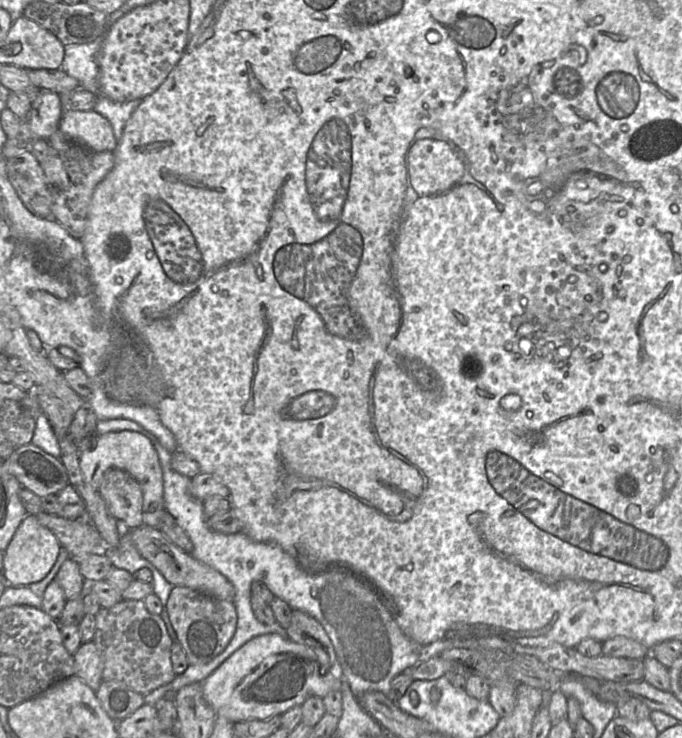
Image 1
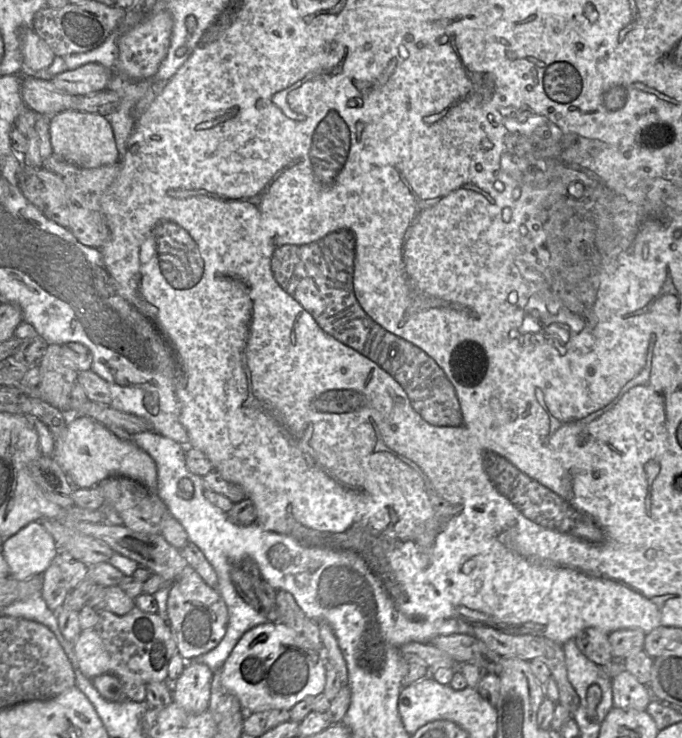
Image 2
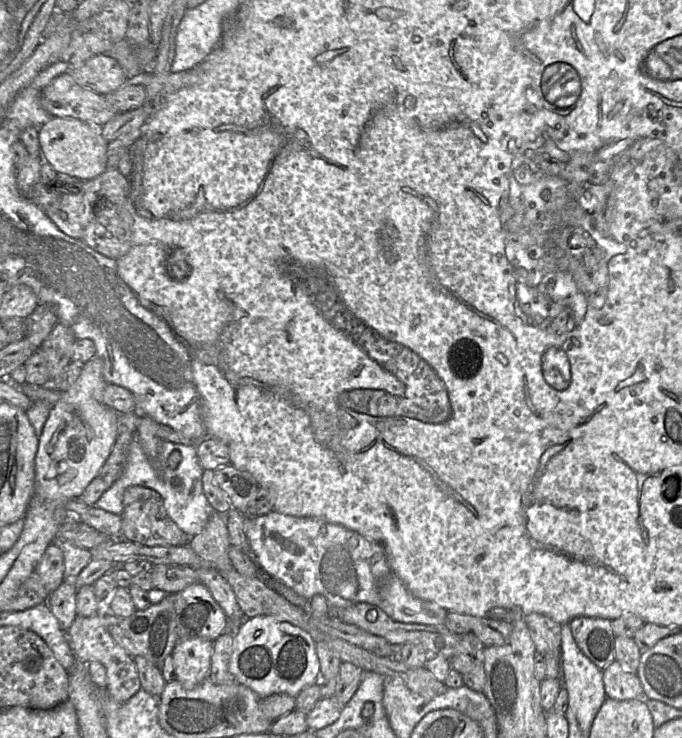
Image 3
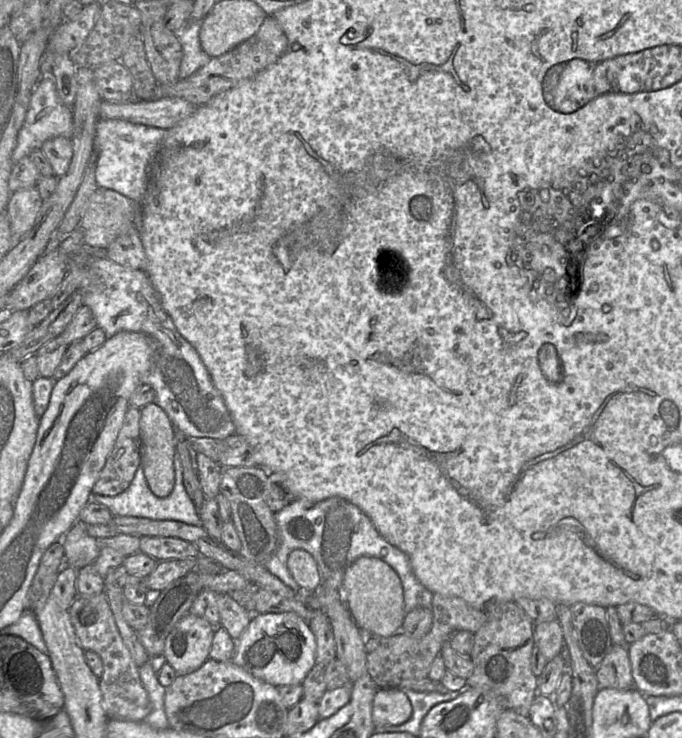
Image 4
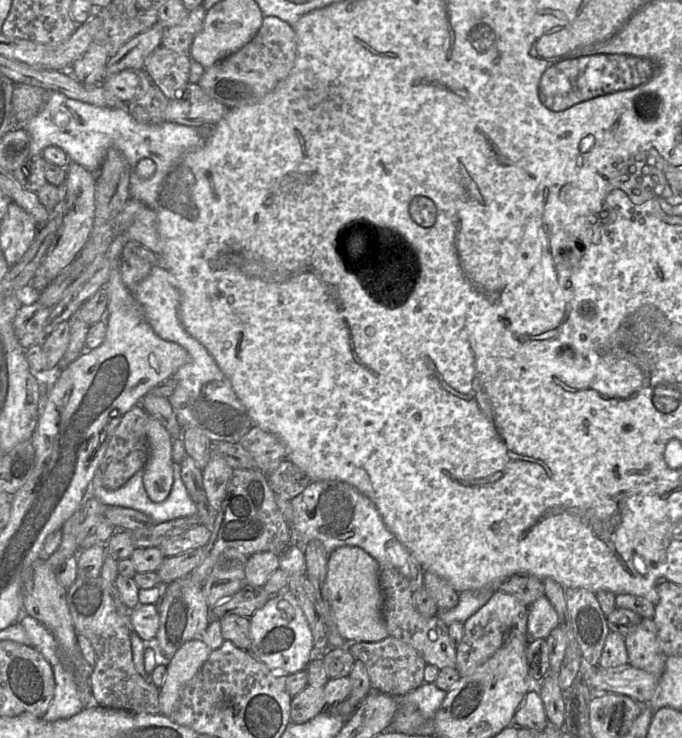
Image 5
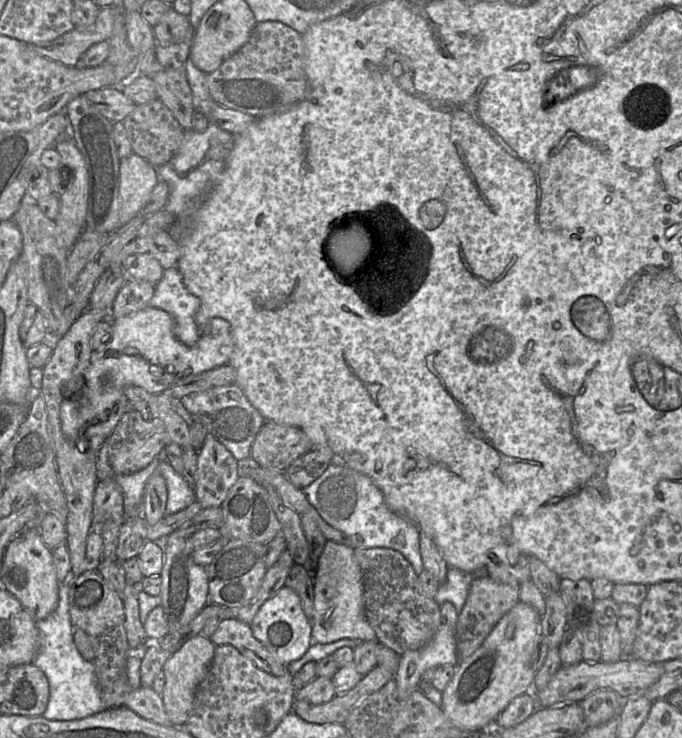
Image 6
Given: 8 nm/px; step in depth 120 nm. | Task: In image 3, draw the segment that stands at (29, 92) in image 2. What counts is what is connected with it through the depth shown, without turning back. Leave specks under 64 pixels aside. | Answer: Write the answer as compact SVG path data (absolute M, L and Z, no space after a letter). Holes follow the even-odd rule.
M69 72L42 90L40 102L53 117L75 118L97 126L105 125L118 114L105 96L78 85Z

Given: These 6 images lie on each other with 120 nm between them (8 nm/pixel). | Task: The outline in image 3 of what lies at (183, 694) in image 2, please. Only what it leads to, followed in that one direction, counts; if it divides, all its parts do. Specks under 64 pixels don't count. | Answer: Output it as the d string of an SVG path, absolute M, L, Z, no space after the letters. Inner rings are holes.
M202 638L178 641L172 651L177 680L185 689L193 689L209 678L214 643Z

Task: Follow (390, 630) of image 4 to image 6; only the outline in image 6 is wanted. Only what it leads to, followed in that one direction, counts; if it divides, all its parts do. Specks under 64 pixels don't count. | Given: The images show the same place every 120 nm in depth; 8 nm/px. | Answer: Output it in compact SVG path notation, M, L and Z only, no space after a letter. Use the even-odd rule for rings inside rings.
M327 541L319 559L314 583L313 644L327 644L340 639L375 641L377 636L367 621L364 605L362 572L352 546Z

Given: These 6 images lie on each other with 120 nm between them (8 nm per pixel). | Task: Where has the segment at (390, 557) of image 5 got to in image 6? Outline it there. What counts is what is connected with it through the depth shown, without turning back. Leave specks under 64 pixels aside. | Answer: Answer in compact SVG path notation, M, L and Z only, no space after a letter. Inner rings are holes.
M329 464L324 473L303 492L320 517L342 532L354 549L390 548L401 553L418 576L424 570L418 526L391 511L382 492L368 476L347 466Z

